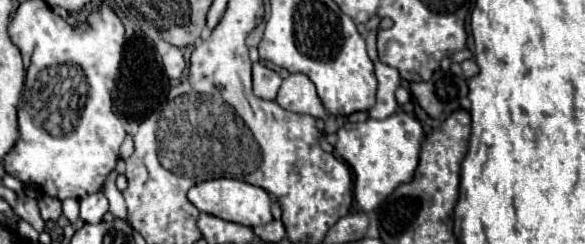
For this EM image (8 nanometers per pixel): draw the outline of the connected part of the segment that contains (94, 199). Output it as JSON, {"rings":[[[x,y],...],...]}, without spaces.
{"rings":[[[103,192],[89,194],[81,200],[81,220],[83,222],[97,224],[97,222],[101,222],[101,218],[107,210],[109,210],[109,202],[107,202]]]}

